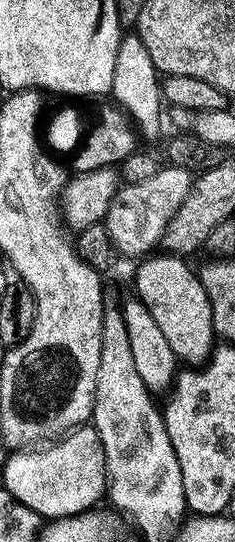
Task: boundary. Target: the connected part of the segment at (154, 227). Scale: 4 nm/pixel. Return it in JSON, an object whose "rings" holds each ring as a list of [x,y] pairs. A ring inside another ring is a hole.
{"rings":[[[163,165],[156,175],[146,181],[123,183],[109,205],[105,220],[107,232],[116,252],[120,256],[139,255],[138,257],[154,252],[169,221],[181,209],[181,201],[185,201],[192,182],[193,175],[185,168]]]}

